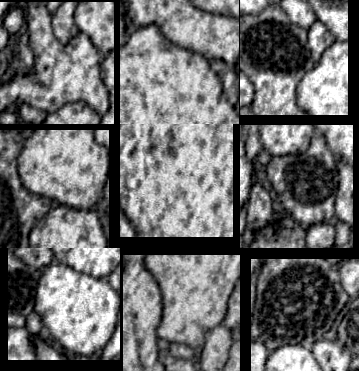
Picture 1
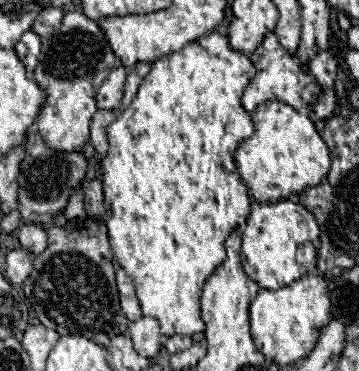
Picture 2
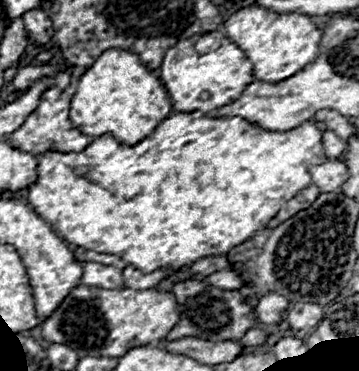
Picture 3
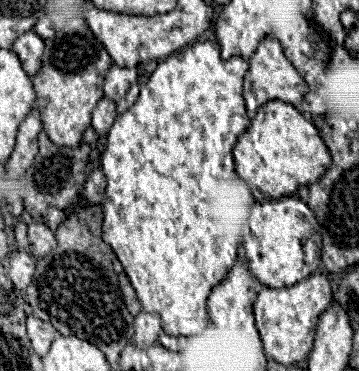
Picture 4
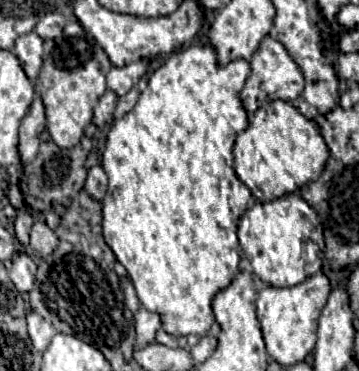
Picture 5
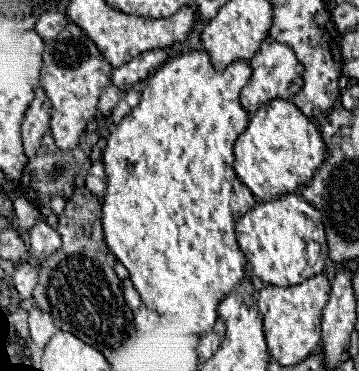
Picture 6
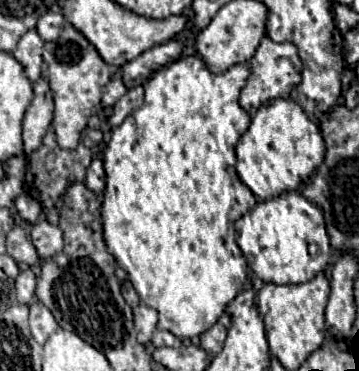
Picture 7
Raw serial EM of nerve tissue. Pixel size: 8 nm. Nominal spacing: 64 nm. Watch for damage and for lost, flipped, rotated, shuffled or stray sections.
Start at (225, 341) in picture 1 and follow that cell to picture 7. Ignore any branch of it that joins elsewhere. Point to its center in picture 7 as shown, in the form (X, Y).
(146, 320)

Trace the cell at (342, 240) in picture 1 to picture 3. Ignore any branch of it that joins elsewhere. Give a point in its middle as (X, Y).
(254, 336)

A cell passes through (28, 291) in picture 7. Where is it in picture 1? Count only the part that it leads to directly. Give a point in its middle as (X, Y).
(351, 274)

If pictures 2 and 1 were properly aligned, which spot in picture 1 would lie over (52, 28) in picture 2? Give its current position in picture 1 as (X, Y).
(295, 19)

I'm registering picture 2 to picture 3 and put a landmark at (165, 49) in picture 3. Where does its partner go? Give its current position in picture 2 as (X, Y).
(314, 211)

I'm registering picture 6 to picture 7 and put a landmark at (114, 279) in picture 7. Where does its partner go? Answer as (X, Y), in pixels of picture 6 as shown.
(114, 279)

